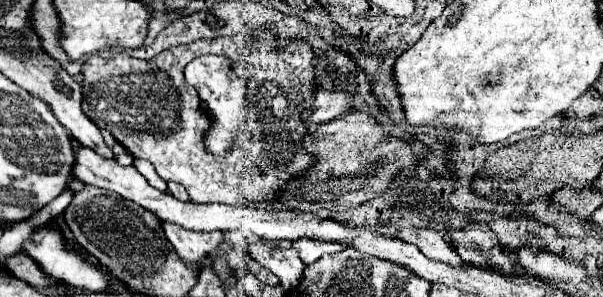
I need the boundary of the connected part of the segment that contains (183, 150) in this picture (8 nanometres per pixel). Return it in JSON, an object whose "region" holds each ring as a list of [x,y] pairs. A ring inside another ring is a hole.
{"region":[[[270,30],[248,32],[248,42],[242,44],[242,46],[238,44],[236,38],[230,38],[230,36],[226,36],[226,38],[214,38],[214,40],[196,40],[196,42],[186,44],[186,46],[174,46],[174,48],[170,48],[170,50],[158,54],[158,56],[152,58],[152,60],[138,60],[138,58],[132,58],[132,56],[126,56],[124,52],[118,54],[118,56],[114,56],[114,58],[110,58],[110,60],[104,60],[104,58],[100,58],[100,56],[90,56],[90,58],[86,58],[84,64],[82,64],[82,94],[84,94],[82,110],[84,110],[84,114],[86,114],[98,128],[108,130],[110,136],[112,136],[118,144],[122,144],[134,158],[142,158],[142,160],[152,162],[154,168],[156,168],[156,172],[158,172],[164,180],[174,180],[174,182],[182,184],[182,186],[186,188],[186,192],[190,194],[192,202],[224,202],[224,204],[242,204],[242,206],[254,206],[254,208],[264,208],[264,210],[276,210],[276,206],[274,206],[272,200],[276,198],[278,188],[284,186],[286,182],[290,182],[294,176],[306,172],[308,166],[312,166],[314,160],[316,160],[316,158],[312,158],[312,156],[304,150],[304,146],[302,146],[302,138],[304,138],[304,134],[306,134],[306,124],[300,120],[302,110],[308,110],[308,108],[312,106],[312,102],[314,102],[316,84],[314,84],[314,66],[312,66],[312,58],[314,58],[312,46],[310,46],[308,42],[304,42],[304,40],[290,40],[290,44],[288,44],[284,50],[280,50],[280,48],[276,46],[276,38],[274,38],[274,34],[272,34]],[[202,54],[222,54],[222,56],[234,58],[236,62],[246,62],[246,64],[248,64],[248,74],[252,74],[250,80],[248,80],[248,118],[244,120],[246,138],[242,140],[242,144],[239,144],[239,139],[237,139],[234,148],[224,154],[224,156],[214,156],[214,154],[208,152],[206,146],[204,146],[204,134],[208,134],[208,126],[212,126],[212,118],[208,118],[208,114],[202,112],[202,108],[200,108],[200,98],[194,96],[194,94],[192,94],[192,96],[184,96],[184,66],[186,66],[190,60],[194,60],[196,56],[202,56]],[[254,166],[260,166],[260,168],[264,168],[266,172],[264,172],[264,174],[252,174],[252,176],[248,176],[250,172],[254,172],[254,170],[252,170]],[[248,182],[252,182],[250,192],[254,194],[254,198],[256,198],[256,194],[260,194],[260,190],[262,190],[262,198],[264,198],[262,202],[248,202]]]}

